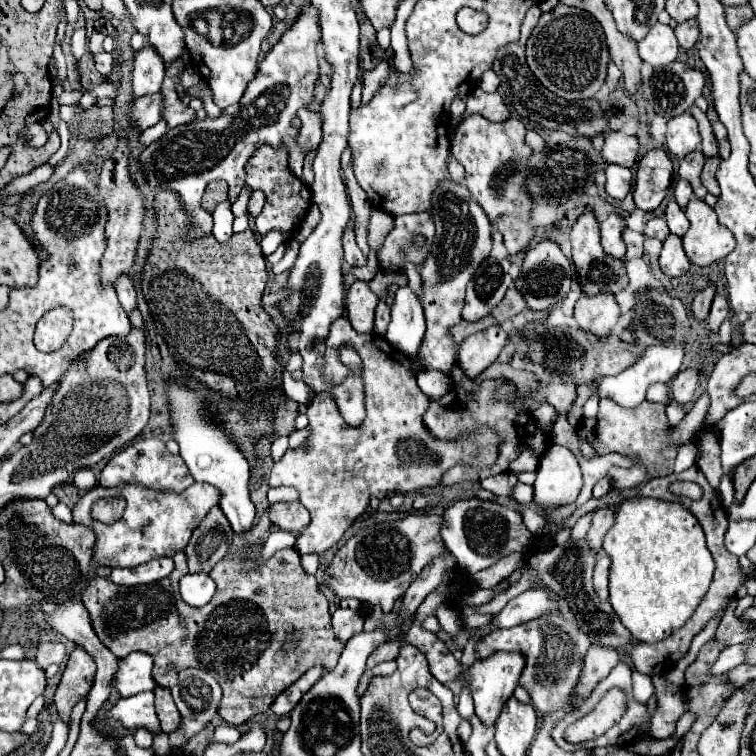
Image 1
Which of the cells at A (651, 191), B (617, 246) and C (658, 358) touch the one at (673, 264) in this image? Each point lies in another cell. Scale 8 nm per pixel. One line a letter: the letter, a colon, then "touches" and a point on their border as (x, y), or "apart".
A: apart
B: apart
C: apart

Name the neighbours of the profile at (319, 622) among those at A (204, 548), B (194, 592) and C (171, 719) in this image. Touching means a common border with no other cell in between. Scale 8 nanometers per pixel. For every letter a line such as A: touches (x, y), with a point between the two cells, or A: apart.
A: touches (185, 561)
B: touches (193, 606)
C: touches (162, 686)

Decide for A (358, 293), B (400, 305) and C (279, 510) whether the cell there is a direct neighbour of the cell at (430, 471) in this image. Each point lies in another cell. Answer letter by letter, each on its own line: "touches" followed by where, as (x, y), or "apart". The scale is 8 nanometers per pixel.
A: touches (354, 328)
B: touches (397, 348)
C: touches (310, 516)

